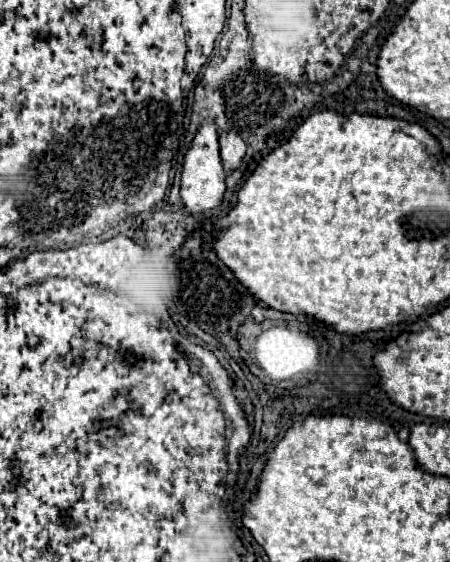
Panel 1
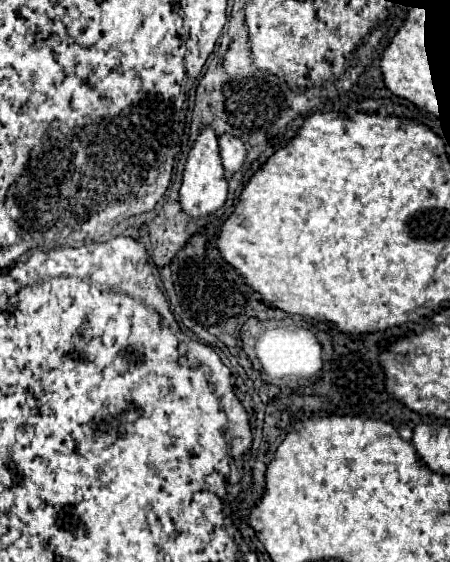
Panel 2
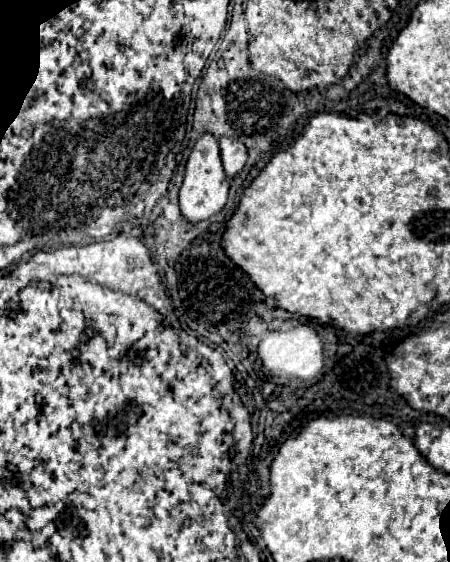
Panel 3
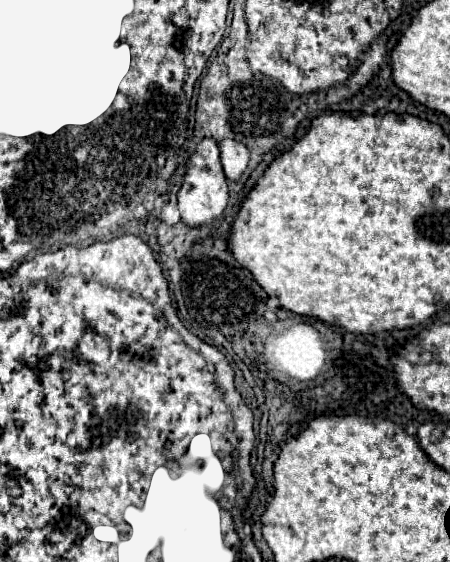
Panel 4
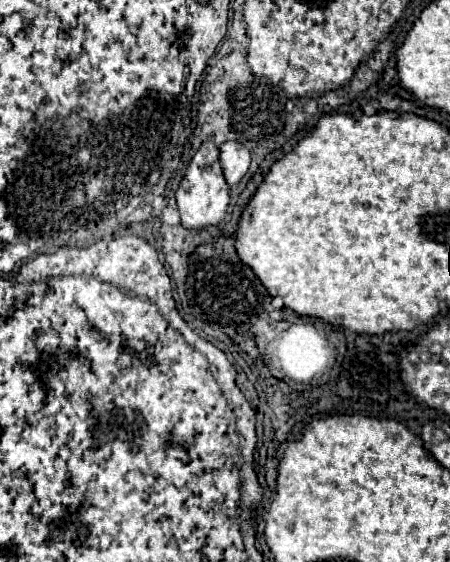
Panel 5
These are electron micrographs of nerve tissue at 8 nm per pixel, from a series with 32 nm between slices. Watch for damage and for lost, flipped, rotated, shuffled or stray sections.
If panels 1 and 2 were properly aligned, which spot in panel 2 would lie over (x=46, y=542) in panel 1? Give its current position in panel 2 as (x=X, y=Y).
(x=46, y=542)

